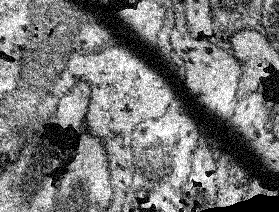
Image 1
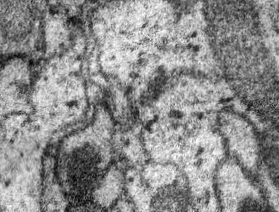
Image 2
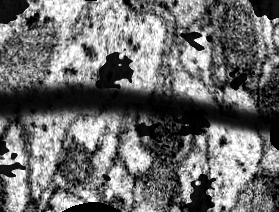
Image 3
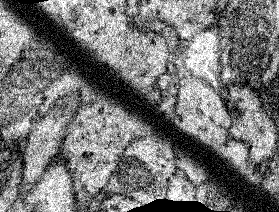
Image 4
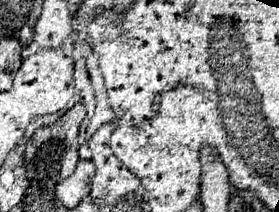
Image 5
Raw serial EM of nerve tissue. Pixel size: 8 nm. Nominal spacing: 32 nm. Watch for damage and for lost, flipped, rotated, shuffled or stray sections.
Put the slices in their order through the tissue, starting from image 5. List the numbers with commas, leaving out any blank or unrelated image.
5, 4, 3, 2, 1

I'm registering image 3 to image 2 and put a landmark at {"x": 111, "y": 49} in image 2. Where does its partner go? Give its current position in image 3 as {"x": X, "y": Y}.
{"x": 145, "y": 73}

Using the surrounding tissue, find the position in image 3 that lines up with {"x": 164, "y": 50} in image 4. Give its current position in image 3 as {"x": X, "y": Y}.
{"x": 159, "y": 43}

